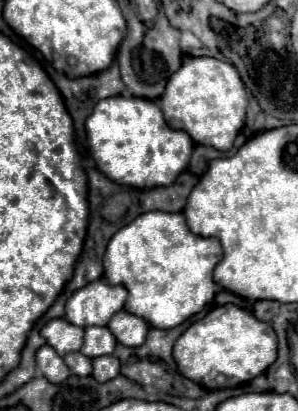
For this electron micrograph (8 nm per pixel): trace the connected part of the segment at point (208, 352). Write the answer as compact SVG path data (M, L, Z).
M235 304L215 306L205 318L193 322L173 346L173 358L179 372L207 390L249 382L263 374L275 362L275 356L275 330Z

